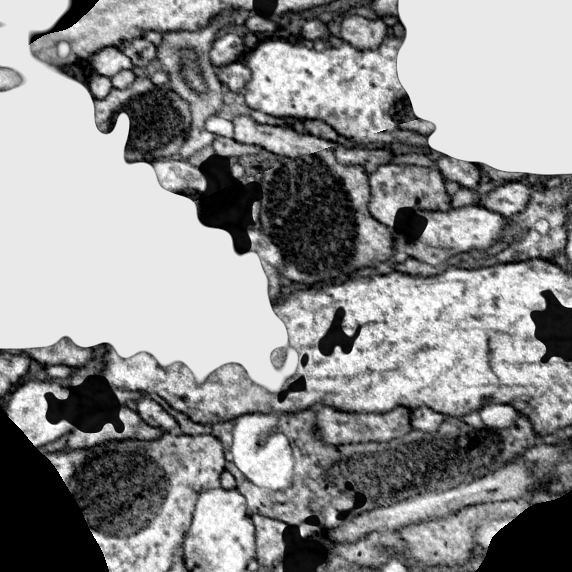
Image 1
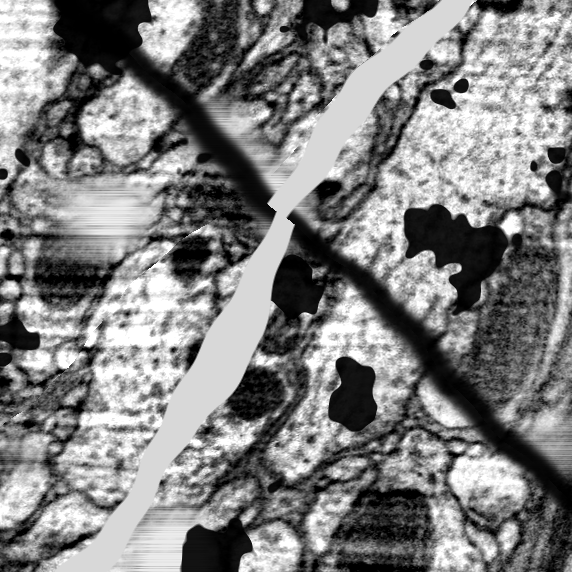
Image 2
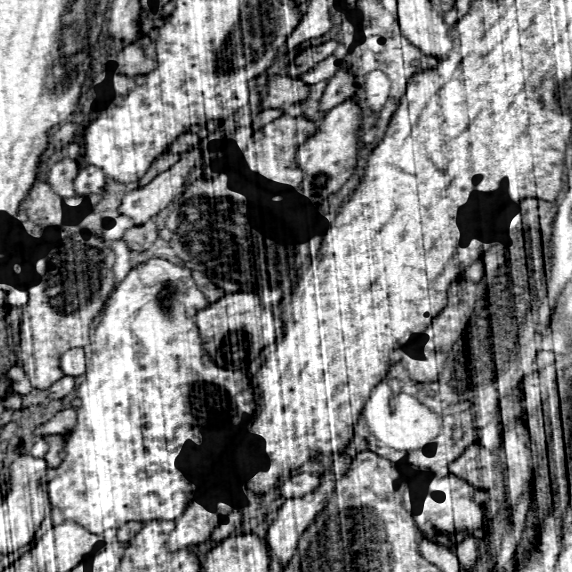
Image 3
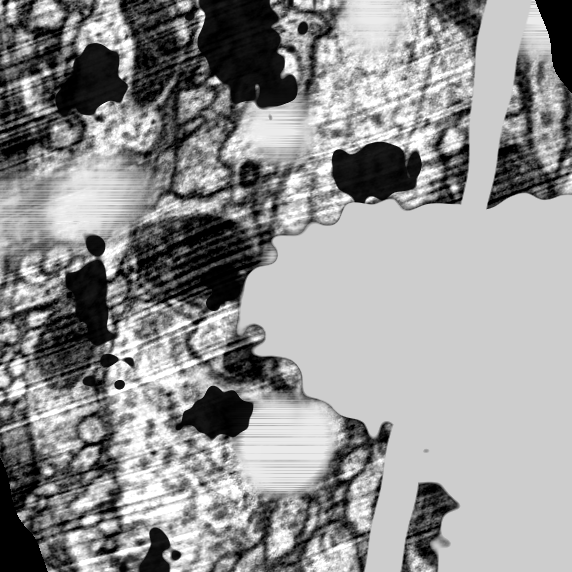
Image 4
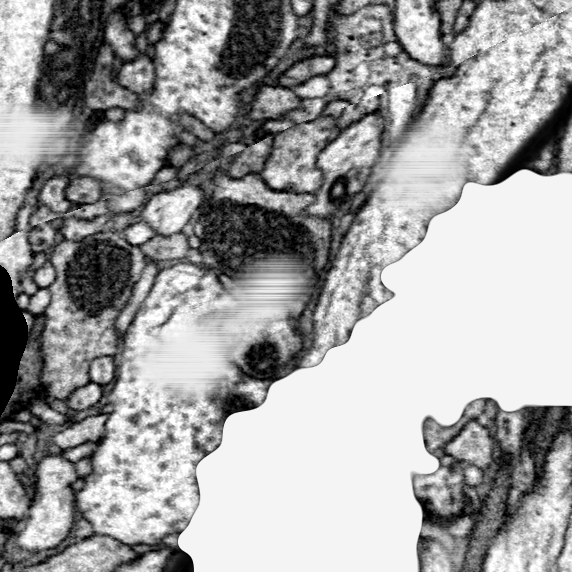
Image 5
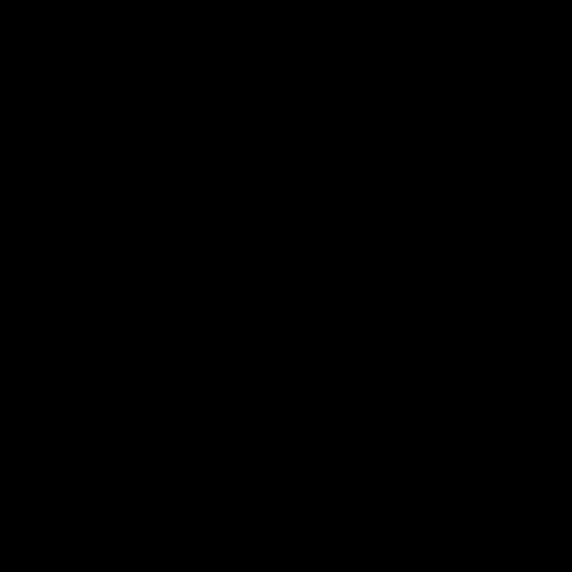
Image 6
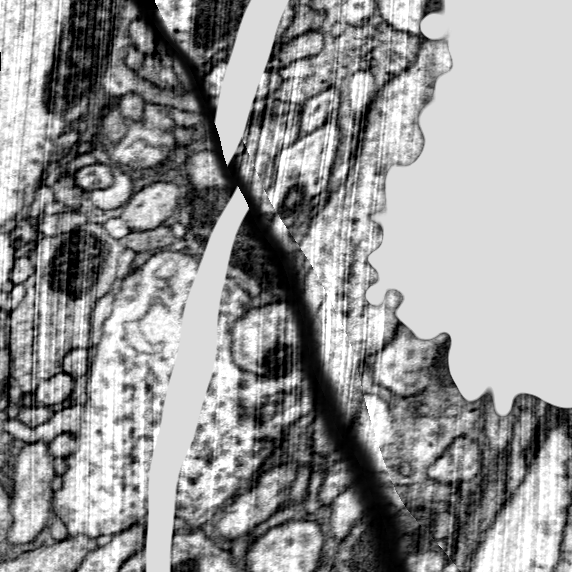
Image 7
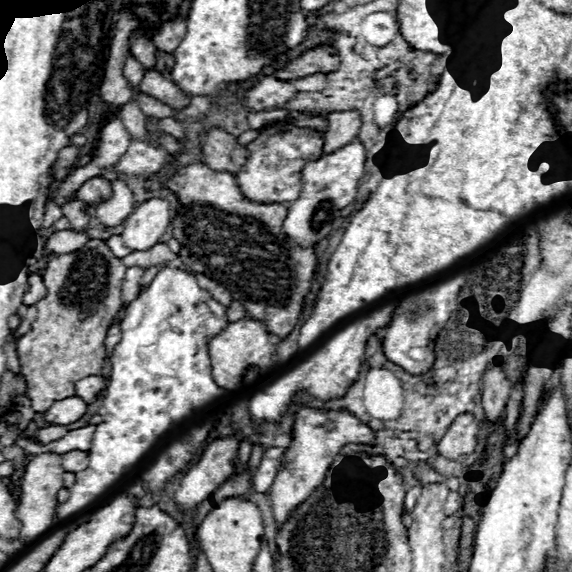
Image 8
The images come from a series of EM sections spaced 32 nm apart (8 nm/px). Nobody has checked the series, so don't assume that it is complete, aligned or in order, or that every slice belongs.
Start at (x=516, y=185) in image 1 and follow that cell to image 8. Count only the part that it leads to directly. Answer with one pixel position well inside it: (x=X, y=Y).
(x=344, y=126)

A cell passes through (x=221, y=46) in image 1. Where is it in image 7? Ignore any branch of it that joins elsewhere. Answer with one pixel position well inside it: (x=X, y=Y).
(x=66, y=192)

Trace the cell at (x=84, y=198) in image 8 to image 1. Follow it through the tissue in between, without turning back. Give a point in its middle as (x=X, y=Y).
(x=235, y=77)

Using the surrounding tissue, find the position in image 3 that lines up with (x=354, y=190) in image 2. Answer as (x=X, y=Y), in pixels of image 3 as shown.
(x=344, y=182)

